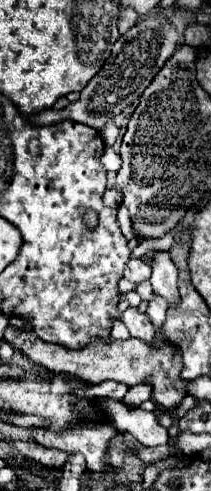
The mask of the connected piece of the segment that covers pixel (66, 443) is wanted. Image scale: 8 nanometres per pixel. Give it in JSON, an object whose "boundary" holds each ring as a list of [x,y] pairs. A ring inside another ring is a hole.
{"boundary":[[[85,422],[71,428],[65,434],[51,434],[47,430],[37,430],[35,440],[45,448],[57,448],[67,454],[81,454],[87,468],[101,472],[109,468],[109,444],[117,436],[117,430],[105,422]]]}

